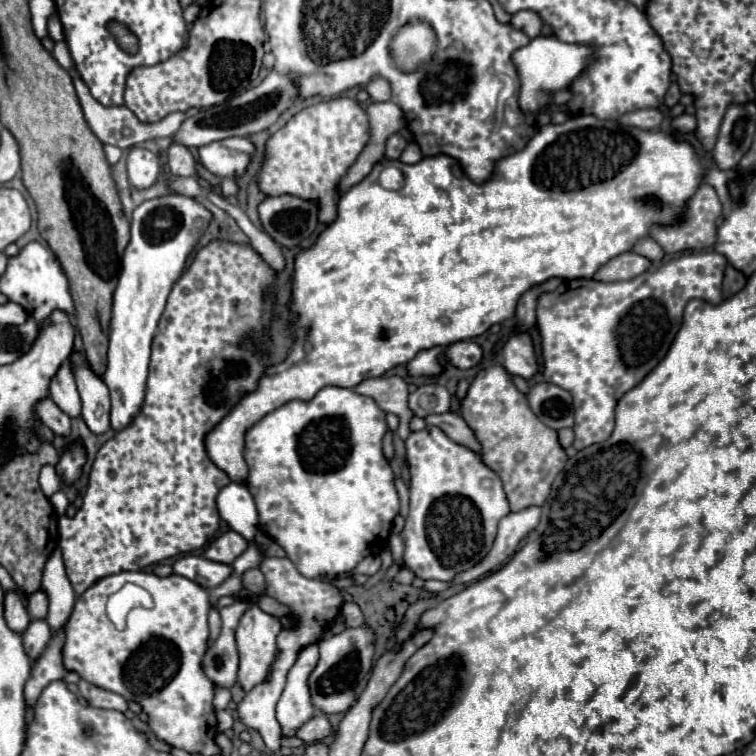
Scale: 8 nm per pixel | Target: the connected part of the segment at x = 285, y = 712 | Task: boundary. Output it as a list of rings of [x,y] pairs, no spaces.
[[[308,645],[300,651],[298,661],[286,675],[286,687],[276,707],[276,717],[282,725],[282,733],[294,737],[296,727],[302,727],[312,715],[314,705],[310,703],[310,687],[306,687],[306,679],[310,671],[314,671],[314,663],[318,663],[318,645]]]

